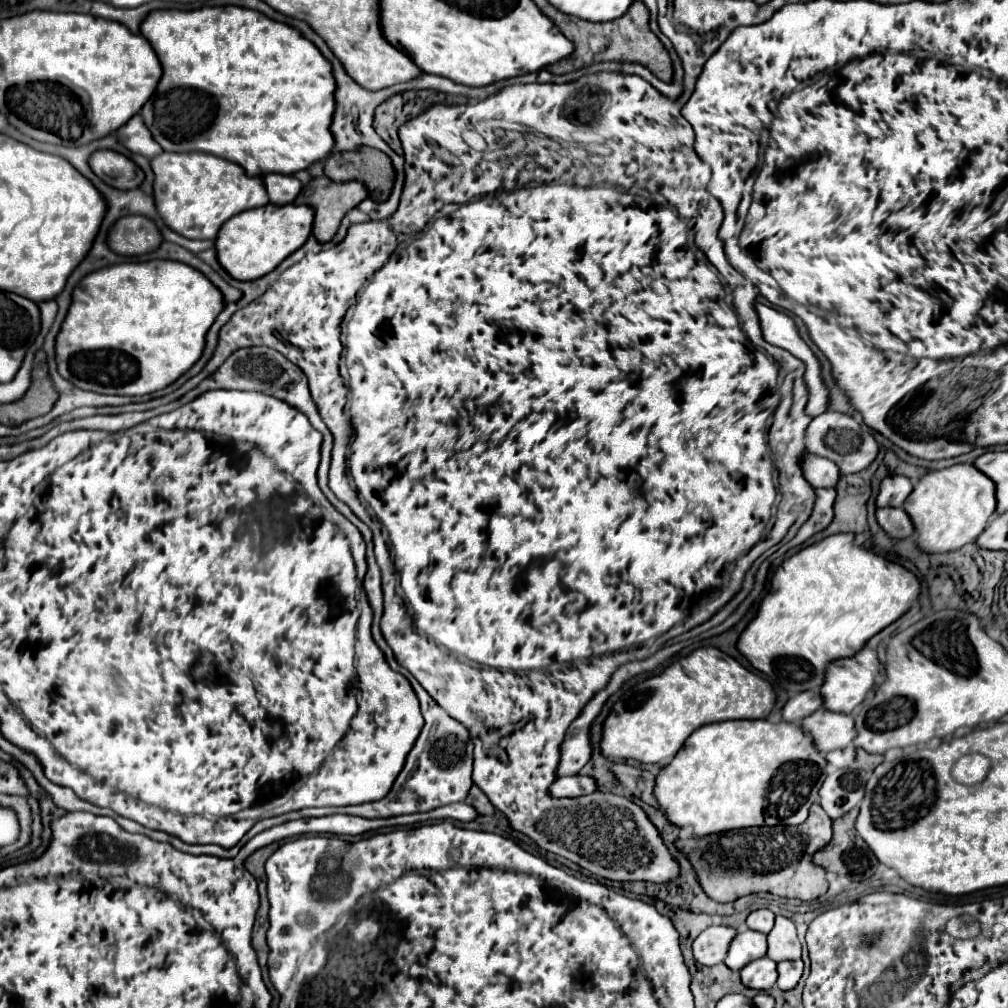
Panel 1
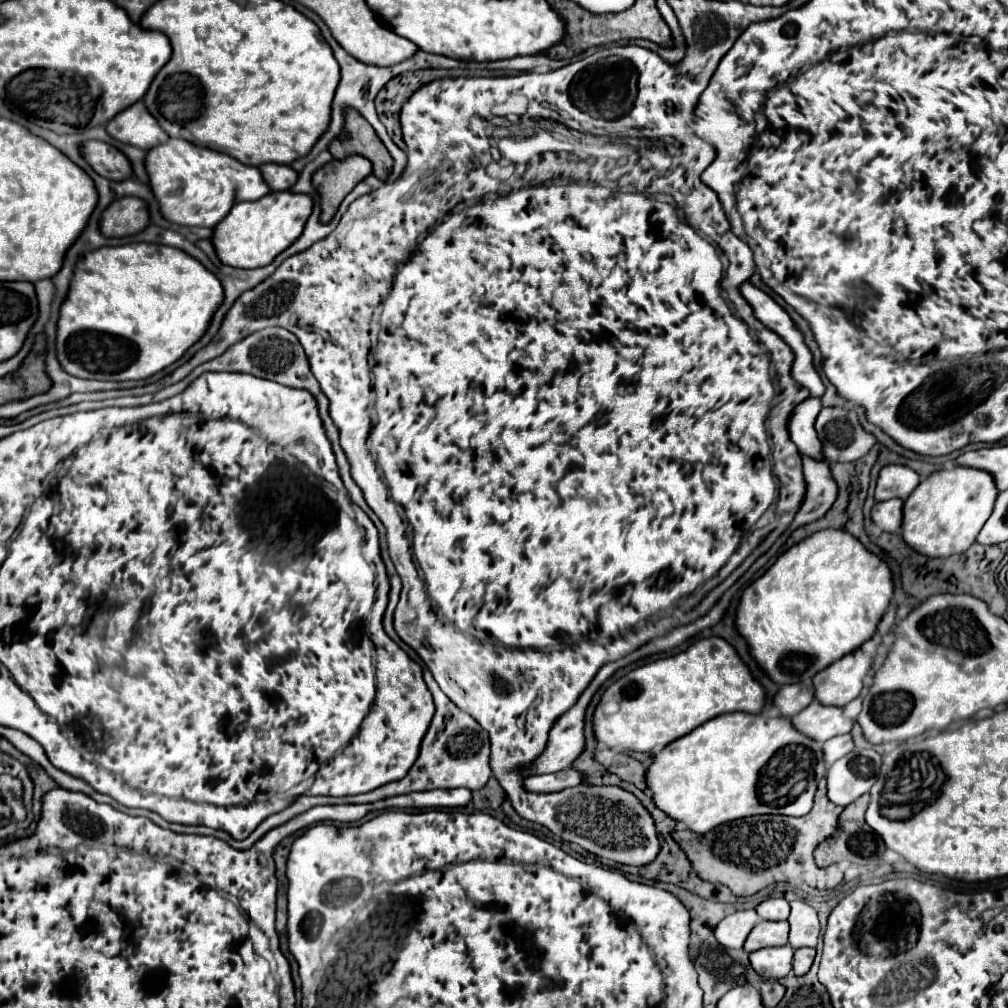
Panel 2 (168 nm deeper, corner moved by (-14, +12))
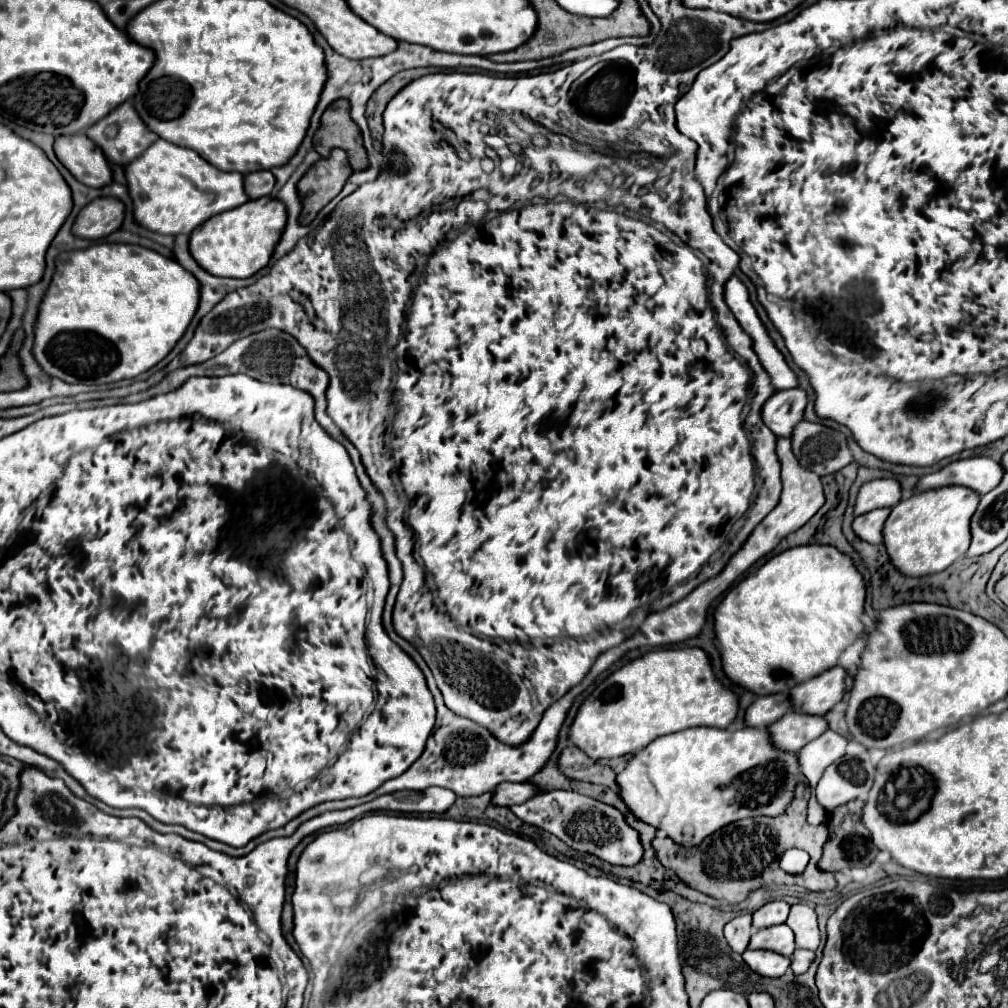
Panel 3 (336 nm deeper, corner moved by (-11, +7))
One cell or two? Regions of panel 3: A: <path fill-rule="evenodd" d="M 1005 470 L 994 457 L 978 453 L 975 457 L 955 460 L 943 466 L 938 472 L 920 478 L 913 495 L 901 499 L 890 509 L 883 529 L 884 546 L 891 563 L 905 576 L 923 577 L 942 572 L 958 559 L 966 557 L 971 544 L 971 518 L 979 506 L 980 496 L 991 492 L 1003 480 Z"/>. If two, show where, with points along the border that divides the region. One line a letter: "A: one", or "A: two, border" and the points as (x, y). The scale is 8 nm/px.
A: two, border (916, 490), (958, 484), (971, 487), (980, 495)

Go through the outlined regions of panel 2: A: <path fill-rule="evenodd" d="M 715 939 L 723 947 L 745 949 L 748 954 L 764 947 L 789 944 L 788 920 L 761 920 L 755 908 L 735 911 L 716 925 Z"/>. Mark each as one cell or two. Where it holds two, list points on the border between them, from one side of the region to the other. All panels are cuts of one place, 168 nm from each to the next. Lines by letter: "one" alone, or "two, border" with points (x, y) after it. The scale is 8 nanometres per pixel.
A: two, border (761, 920), (749, 932), (743, 942), (743, 947)

